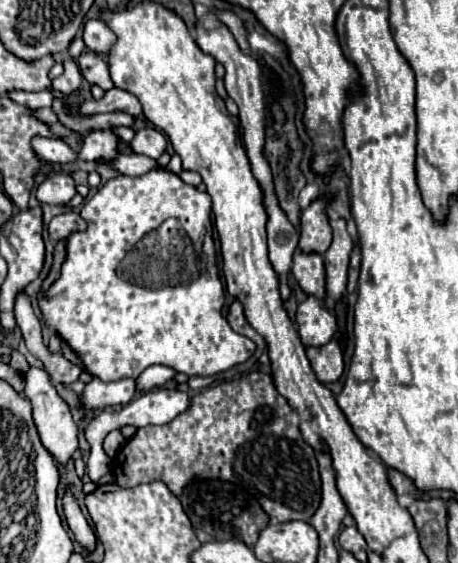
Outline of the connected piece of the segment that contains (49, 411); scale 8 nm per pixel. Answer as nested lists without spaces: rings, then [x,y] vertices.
[[[30,367],[30,371],[26,373],[24,395],[32,403],[32,415],[34,415],[34,423],[36,423],[36,429],[40,433],[42,445],[48,449],[48,453],[54,457],[54,461],[58,465],[66,465],[72,459],[74,451],[78,449],[78,427],[76,427],[76,423],[74,423],[74,419],[70,415],[68,405],[60,399],[60,395],[56,393],[56,389],[50,383],[50,377],[48,377],[48,373],[44,369]]]

